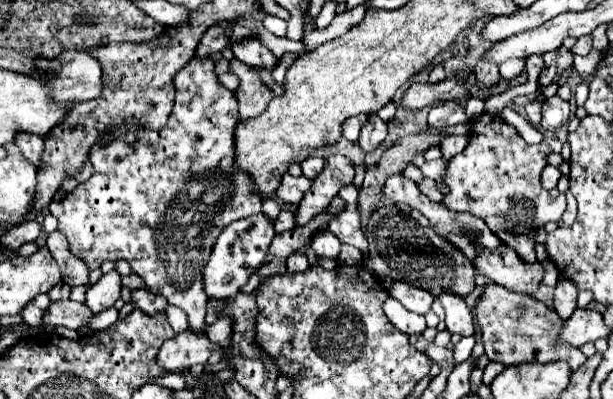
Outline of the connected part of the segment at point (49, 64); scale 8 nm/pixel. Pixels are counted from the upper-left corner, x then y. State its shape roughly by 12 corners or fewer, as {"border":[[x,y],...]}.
{"border":[[65,51],[47,83],[57,103],[101,95],[103,71],[87,51]]}

